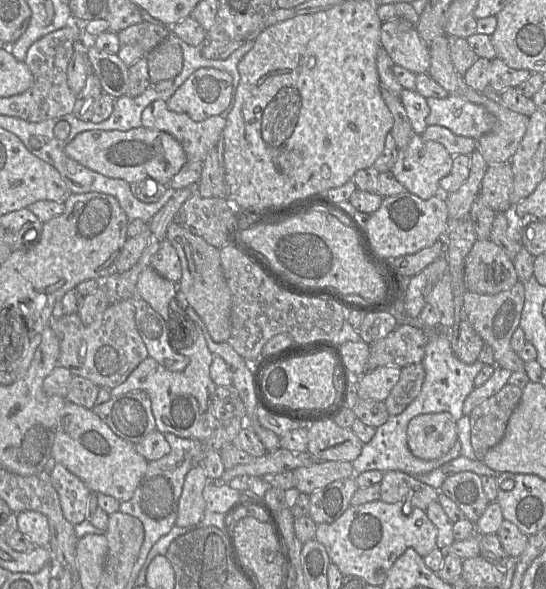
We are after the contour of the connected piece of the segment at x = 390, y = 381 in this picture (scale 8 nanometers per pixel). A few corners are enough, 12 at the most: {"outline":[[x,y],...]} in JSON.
{"outline":[[382,366],[357,378],[358,397],[383,401],[402,368]]}

